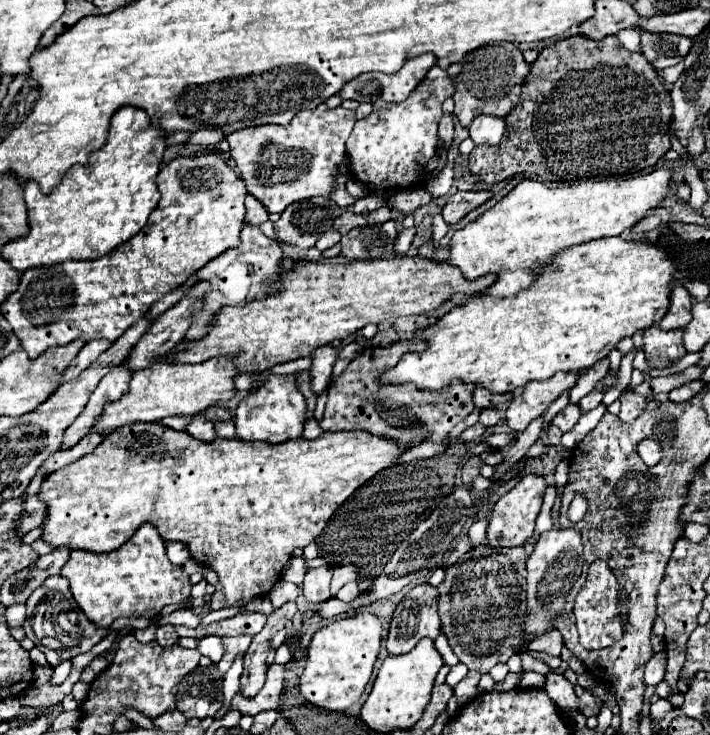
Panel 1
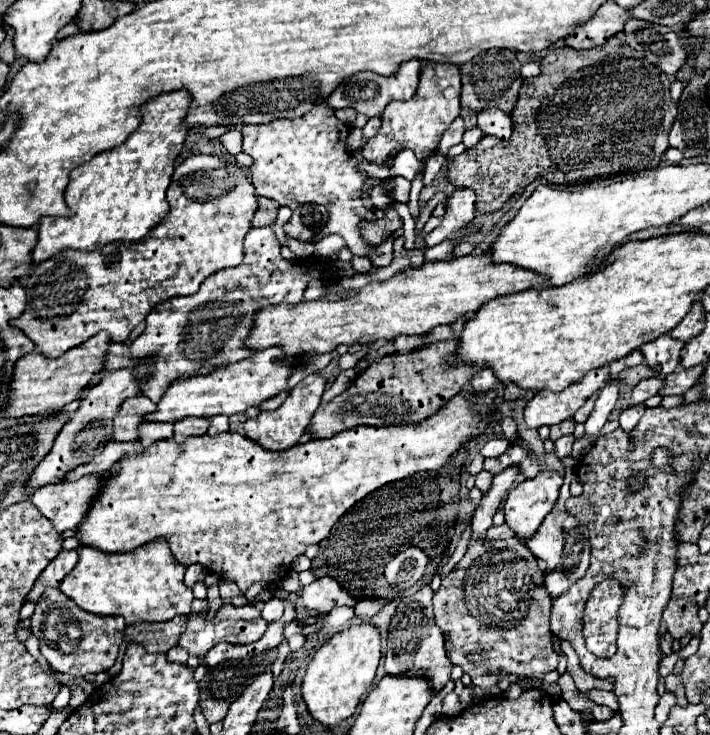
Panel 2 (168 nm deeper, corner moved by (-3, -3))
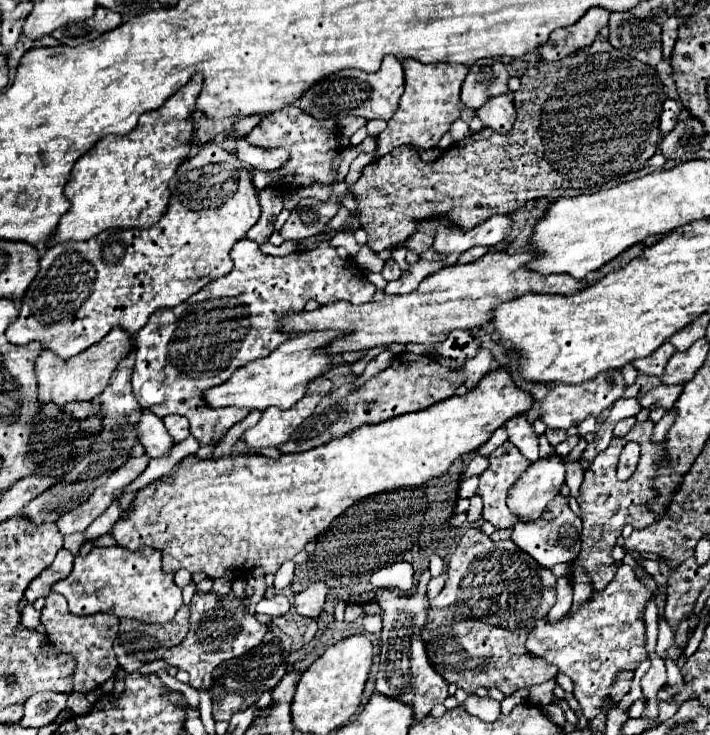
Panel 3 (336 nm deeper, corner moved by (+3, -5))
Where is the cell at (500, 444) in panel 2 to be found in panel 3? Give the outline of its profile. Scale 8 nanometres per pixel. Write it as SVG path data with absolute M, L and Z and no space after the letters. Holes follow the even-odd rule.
M476 456L464 470L464 478L472 478L472 476L480 476L484 470L488 468L488 458L486 456Z

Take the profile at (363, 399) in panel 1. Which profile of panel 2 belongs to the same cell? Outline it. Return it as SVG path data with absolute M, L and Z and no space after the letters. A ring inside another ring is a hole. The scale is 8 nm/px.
M440 340L432 344L424 344L418 350L408 354L386 354L378 362L370 364L358 378L338 394L326 408L314 412L308 430L312 438L330 438L342 430L350 430L354 426L408 426L418 424L430 416L434 416L450 398L462 392L462 388L470 382L474 368L460 366L448 368L444 364L446 356L450 356L456 348L456 340Z

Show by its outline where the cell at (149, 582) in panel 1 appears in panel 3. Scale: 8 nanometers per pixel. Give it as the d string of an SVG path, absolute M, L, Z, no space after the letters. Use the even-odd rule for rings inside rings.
M120 546L94 548L86 556L76 556L70 576L56 582L52 590L68 600L74 616L108 612L118 618L166 624L182 606L182 590L174 584L172 574L162 572L160 558L162 554L154 548L142 548L138 552L130 552Z

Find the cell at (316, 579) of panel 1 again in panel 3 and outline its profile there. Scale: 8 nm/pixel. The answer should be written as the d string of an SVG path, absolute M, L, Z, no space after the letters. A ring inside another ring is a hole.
M324 582L310 584L304 592L296 594L296 600L294 600L296 612L302 614L302 616L306 616L306 618L318 618L318 614L324 608L326 594L328 594L328 588L326 588Z

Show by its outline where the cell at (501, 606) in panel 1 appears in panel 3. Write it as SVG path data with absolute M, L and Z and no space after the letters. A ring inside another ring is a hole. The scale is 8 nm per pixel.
M466 530L460 538L448 562L448 578L444 590L430 602L428 620L424 624L422 636L426 640L428 660L432 668L448 684L456 684L466 694L474 694L478 688L498 688L504 696L514 694L520 688L530 688L534 684L548 682L556 678L556 666L530 658L524 650L524 642L532 626L548 614L556 602L556 576L542 568L538 562L532 562L524 550L520 550L512 540L492 542L480 530Z

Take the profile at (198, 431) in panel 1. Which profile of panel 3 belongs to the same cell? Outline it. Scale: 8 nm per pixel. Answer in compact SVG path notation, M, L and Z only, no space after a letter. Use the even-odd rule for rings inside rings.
M166 416L164 418L164 426L168 428L168 432L172 434L172 438L176 440L176 442L182 442L190 432L188 432L188 428L190 428L190 424L188 424L188 420L184 418L184 416Z

